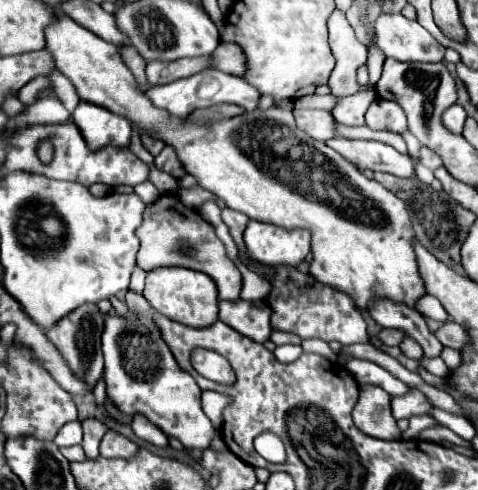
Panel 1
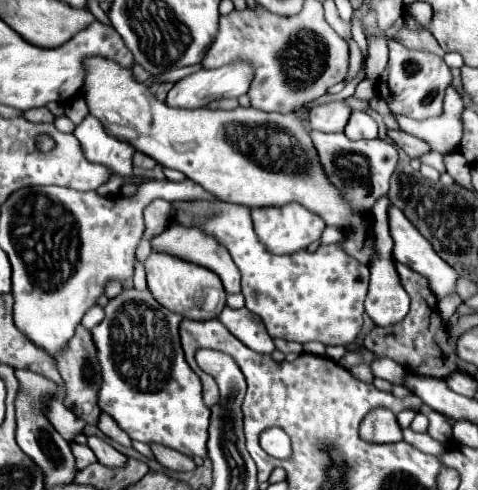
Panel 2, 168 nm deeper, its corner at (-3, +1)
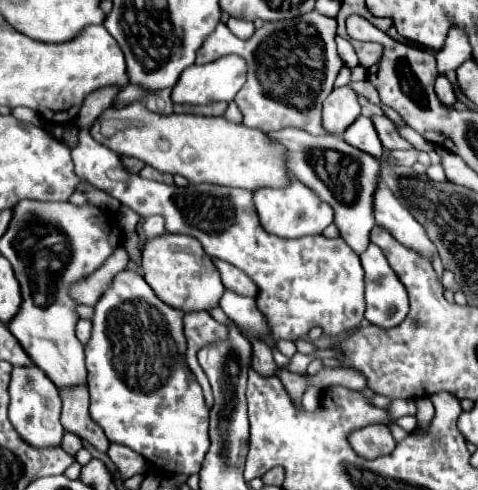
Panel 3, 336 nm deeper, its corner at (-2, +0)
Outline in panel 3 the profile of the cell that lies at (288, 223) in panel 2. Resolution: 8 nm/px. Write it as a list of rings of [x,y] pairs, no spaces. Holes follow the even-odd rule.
[[[292,178],[286,188],[256,190],[254,202],[264,230],[280,238],[302,238],[310,234],[322,234],[322,230],[330,226],[334,220],[332,208],[324,204],[320,198],[316,198],[316,192],[304,186],[304,182],[300,182],[298,178]]]

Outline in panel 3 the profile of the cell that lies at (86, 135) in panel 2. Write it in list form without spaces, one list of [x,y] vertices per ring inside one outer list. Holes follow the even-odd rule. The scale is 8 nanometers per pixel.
[[[80,130],[80,142],[72,150],[74,170],[84,182],[94,188],[108,192],[110,196],[118,198],[124,206],[132,208],[140,216],[154,216],[160,214],[166,218],[166,232],[174,234],[188,234],[200,240],[204,252],[210,258],[220,258],[224,262],[234,264],[242,272],[246,272],[258,284],[258,308],[268,318],[272,328],[272,336],[276,340],[298,340],[308,334],[312,326],[320,326],[326,336],[338,336],[342,332],[354,330],[364,318],[364,270],[356,252],[352,252],[342,238],[326,238],[326,236],[308,236],[308,238],[276,238],[268,234],[258,220],[256,206],[252,202],[250,190],[228,188],[228,186],[158,186],[154,180],[144,180],[140,176],[132,176],[124,170],[120,156],[106,146],[98,144],[88,130]]]

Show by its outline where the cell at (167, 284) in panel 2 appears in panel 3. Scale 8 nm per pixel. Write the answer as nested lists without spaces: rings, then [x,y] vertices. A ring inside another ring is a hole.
[[[162,234],[160,238],[146,240],[142,248],[142,270],[144,280],[152,286],[156,296],[168,306],[174,306],[182,312],[210,310],[218,306],[224,294],[220,272],[216,270],[208,254],[204,254],[200,242],[186,234]]]

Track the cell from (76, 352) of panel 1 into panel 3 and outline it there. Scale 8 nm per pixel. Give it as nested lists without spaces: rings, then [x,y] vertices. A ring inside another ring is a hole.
[[[76,386],[74,390],[60,390],[62,396],[62,426],[94,446],[98,452],[108,452],[110,440],[104,438],[100,426],[90,418],[88,412],[88,388]]]

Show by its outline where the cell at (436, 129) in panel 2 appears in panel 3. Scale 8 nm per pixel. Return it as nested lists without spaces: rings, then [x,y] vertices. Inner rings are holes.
[[[440,74],[438,80],[436,80],[436,94],[438,94],[442,104],[454,104],[456,102],[454,88],[452,88],[452,84],[448,82],[448,78],[444,74]]]

